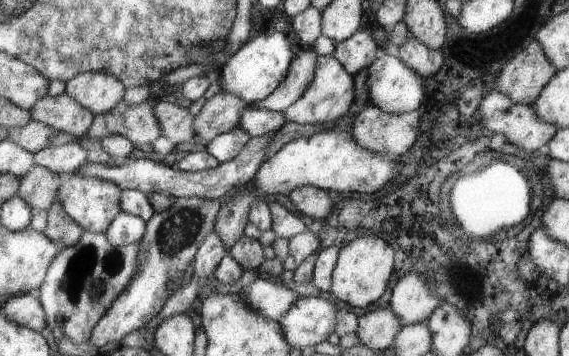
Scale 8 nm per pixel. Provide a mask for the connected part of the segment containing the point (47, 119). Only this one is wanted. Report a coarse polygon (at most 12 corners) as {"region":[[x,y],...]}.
{"region":[[45,95],[31,121],[80,138],[94,113],[74,97]]}

